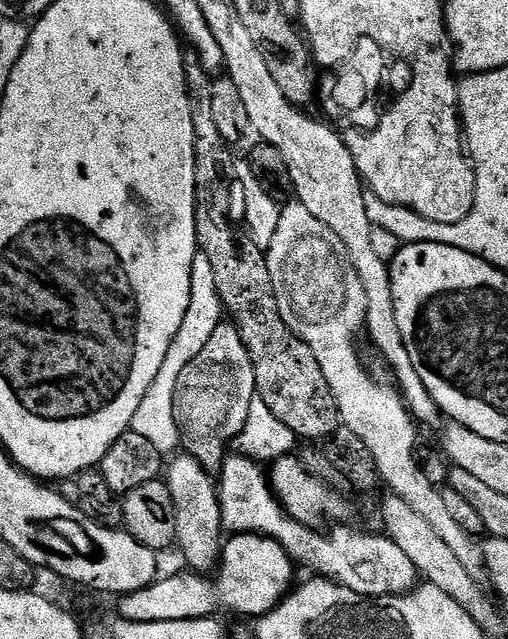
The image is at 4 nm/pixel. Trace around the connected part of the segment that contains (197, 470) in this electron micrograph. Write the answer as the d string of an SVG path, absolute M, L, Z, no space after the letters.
M180 453L176 457L177 459L166 467L166 482L170 489L170 497L174 501L175 546L180 547L185 561L188 562L185 564L191 570L197 573L212 573L217 570L222 540L226 535L218 483L192 455Z

